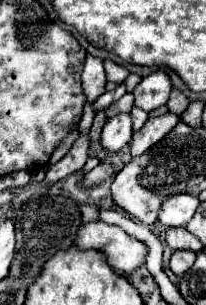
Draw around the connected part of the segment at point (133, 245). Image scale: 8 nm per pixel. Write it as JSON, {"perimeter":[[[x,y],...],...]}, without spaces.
{"perimeter":[[[104,221],[86,223],[78,231],[74,243],[82,251],[84,249],[102,251],[108,257],[108,261],[112,261],[110,265],[114,265],[114,269],[120,269],[124,273],[130,273],[140,265],[144,265],[148,255],[148,247],[142,241],[128,235],[124,229],[108,225]]]}

